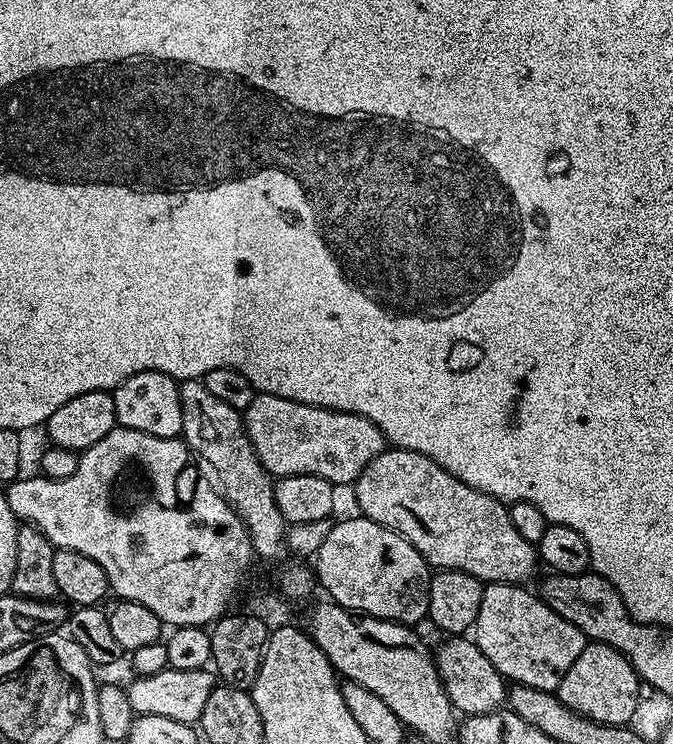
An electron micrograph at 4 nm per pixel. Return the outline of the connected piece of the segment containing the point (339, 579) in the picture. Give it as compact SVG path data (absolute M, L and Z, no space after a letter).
M359 514L353 516L353 520L344 520L341 524L334 525L315 549L314 573L319 587L324 587L332 595L329 597L349 612L409 626L427 617L430 566L422 558L422 554L418 554L418 550L414 550L414 546L394 530L373 520L366 520Z

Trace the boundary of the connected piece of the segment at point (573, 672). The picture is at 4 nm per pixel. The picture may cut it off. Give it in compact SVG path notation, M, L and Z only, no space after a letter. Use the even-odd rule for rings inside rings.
M588 642L585 643L582 654L578 654L578 662L566 670L566 678L562 678L558 695L567 708L581 712L594 722L628 726L635 707L642 699L640 688L642 689L640 676L621 652L608 644Z

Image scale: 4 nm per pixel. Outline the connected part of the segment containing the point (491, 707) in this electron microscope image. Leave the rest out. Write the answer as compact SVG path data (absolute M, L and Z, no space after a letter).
M448 638L435 649L436 669L452 707L465 717L495 712L505 703L506 681L472 638Z

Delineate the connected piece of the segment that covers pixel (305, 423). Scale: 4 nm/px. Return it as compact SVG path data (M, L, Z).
M256 394L242 415L246 434L262 466L273 478L314 474L333 486L352 486L362 470L386 448L382 430L365 416L310 406L274 394Z

